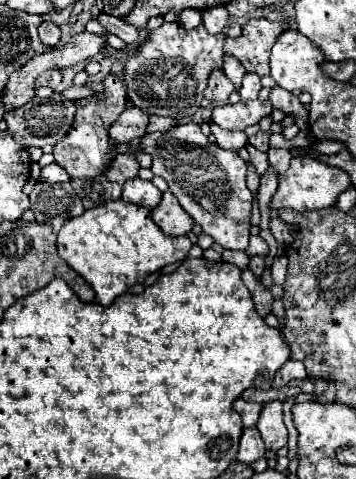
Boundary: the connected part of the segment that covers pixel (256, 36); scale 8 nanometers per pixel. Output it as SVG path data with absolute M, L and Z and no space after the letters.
M250 18L242 26L242 34L238 38L226 38L224 52L236 56L246 72L254 72L258 76L270 74L270 50L276 38L286 28L284 22L266 20L266 18Z

